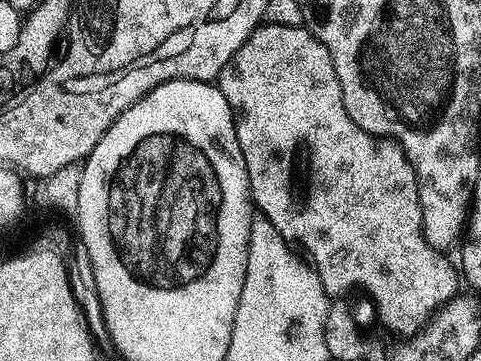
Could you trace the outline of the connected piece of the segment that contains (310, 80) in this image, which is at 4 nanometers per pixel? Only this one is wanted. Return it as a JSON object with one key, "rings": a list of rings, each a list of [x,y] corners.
{"rings":[[[262,23],[254,29],[244,43],[231,55],[231,59],[223,67],[219,78],[219,88],[222,95],[227,99],[227,103],[233,108],[235,120],[237,122],[237,138],[239,147],[243,151],[243,163],[247,167],[247,179],[249,180],[249,196],[260,216],[270,221],[279,231],[285,240],[290,243],[302,245],[309,252],[308,260],[315,266],[317,273],[326,286],[333,287],[337,277],[345,285],[362,285],[364,291],[374,303],[376,309],[376,320],[393,333],[398,333],[398,338],[411,337],[421,332],[442,305],[457,296],[457,279],[459,273],[448,261],[446,254],[442,250],[431,247],[427,243],[423,223],[421,222],[421,204],[419,203],[419,191],[417,190],[417,173],[413,170],[413,164],[405,158],[405,153],[401,146],[392,139],[378,139],[373,134],[363,131],[347,115],[343,107],[343,91],[339,87],[339,75],[335,75],[335,63],[331,63],[331,55],[319,39],[315,39],[308,28],[300,25],[271,25]]]}

